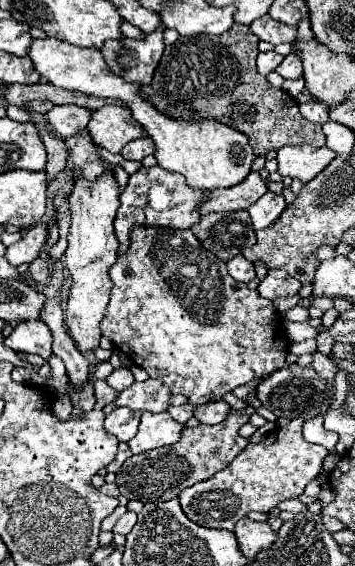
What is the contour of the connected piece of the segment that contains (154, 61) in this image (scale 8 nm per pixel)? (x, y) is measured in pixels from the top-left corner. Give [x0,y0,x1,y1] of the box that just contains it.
[103,26,165,84]

